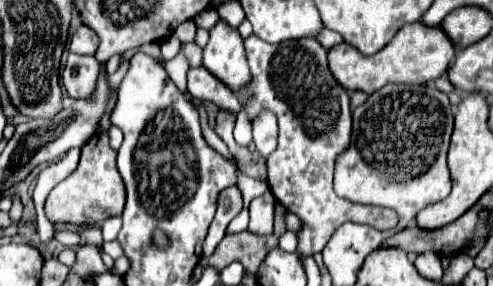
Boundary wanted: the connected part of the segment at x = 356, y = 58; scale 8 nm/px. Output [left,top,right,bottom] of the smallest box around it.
[329,21,457,93]

